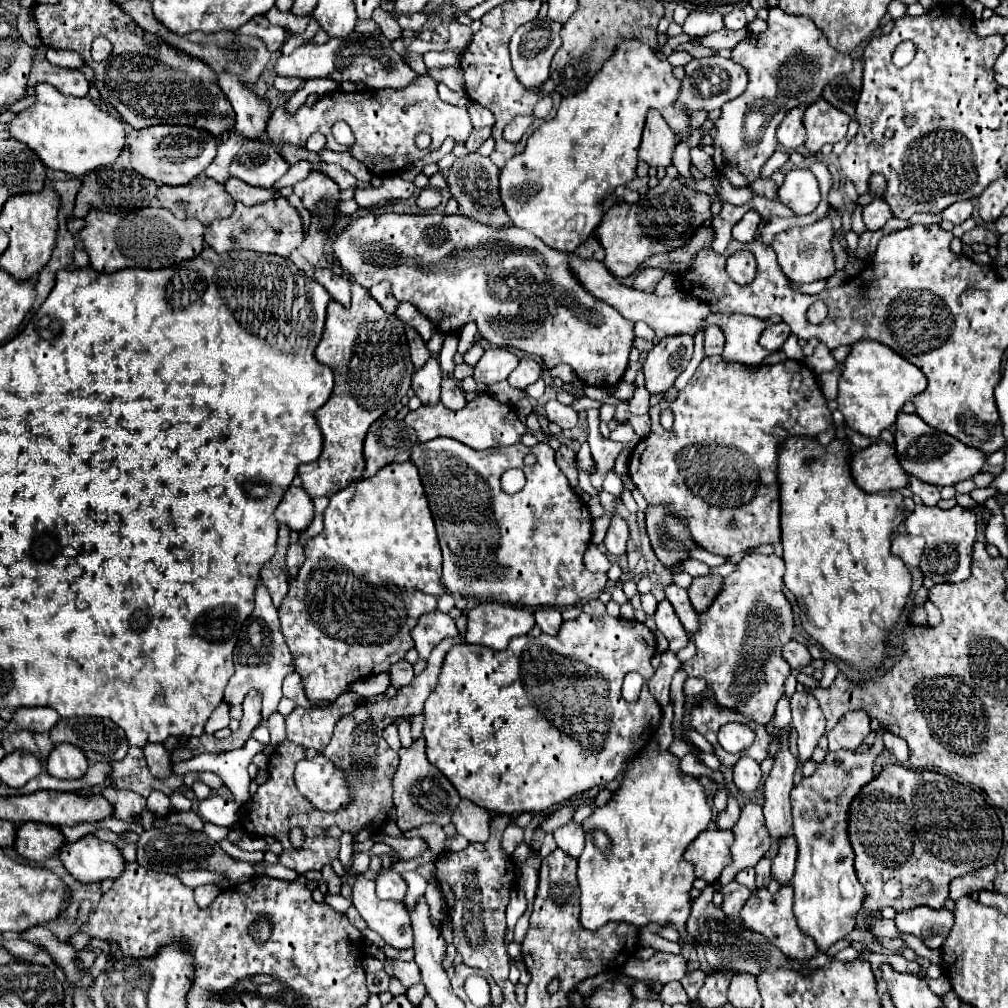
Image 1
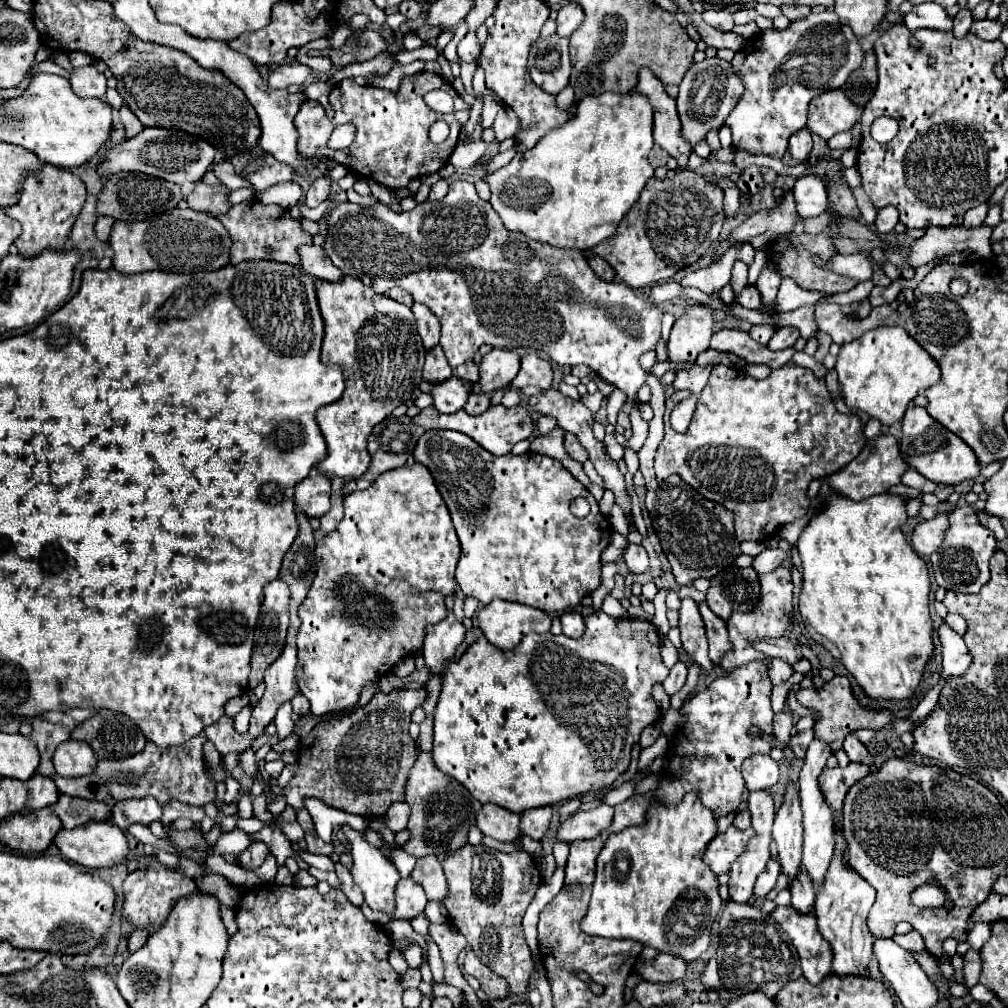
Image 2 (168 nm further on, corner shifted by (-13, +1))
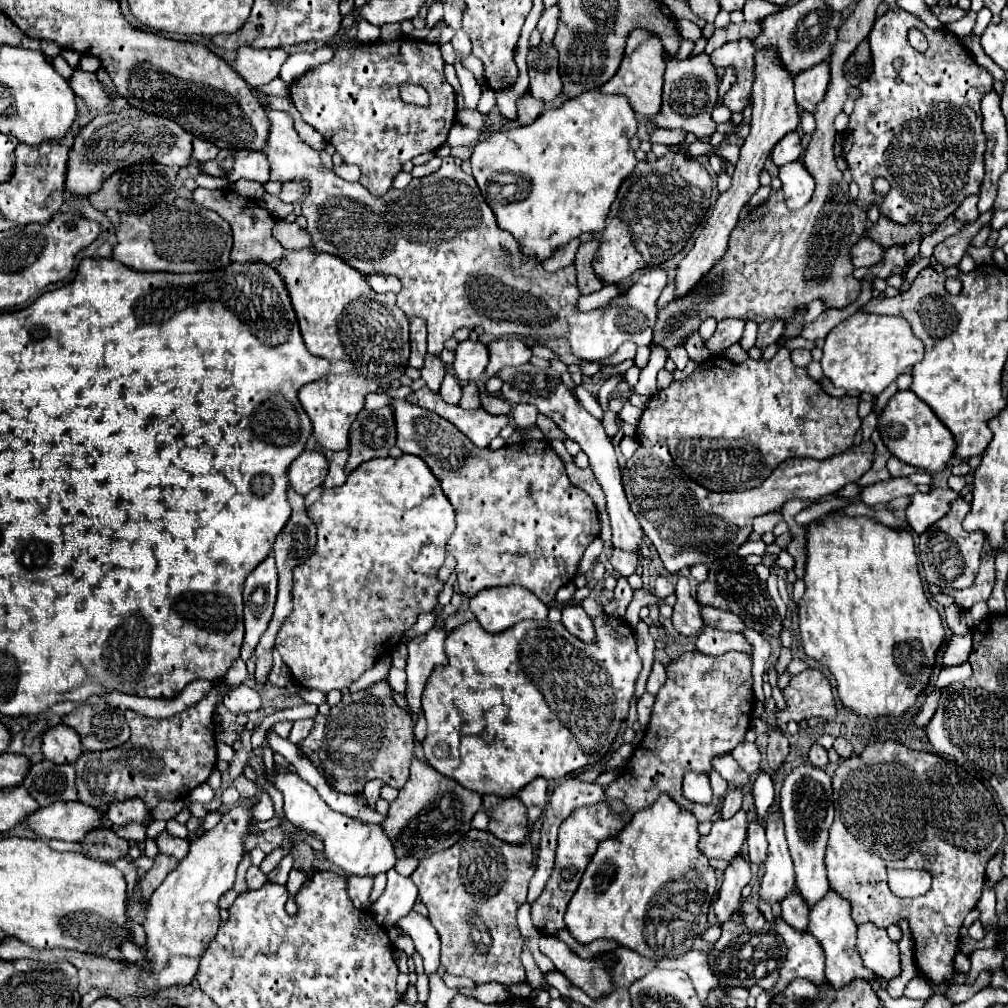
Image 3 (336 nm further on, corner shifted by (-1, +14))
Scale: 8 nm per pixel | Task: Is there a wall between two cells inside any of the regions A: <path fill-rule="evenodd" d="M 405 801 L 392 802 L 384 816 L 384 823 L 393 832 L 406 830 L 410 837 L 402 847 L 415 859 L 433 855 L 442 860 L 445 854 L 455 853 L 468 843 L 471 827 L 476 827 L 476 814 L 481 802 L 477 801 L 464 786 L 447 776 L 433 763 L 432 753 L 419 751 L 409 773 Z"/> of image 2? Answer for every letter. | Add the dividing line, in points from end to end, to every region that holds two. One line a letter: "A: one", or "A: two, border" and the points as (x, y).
A: two, border (403, 801), (410, 808), (406, 828)

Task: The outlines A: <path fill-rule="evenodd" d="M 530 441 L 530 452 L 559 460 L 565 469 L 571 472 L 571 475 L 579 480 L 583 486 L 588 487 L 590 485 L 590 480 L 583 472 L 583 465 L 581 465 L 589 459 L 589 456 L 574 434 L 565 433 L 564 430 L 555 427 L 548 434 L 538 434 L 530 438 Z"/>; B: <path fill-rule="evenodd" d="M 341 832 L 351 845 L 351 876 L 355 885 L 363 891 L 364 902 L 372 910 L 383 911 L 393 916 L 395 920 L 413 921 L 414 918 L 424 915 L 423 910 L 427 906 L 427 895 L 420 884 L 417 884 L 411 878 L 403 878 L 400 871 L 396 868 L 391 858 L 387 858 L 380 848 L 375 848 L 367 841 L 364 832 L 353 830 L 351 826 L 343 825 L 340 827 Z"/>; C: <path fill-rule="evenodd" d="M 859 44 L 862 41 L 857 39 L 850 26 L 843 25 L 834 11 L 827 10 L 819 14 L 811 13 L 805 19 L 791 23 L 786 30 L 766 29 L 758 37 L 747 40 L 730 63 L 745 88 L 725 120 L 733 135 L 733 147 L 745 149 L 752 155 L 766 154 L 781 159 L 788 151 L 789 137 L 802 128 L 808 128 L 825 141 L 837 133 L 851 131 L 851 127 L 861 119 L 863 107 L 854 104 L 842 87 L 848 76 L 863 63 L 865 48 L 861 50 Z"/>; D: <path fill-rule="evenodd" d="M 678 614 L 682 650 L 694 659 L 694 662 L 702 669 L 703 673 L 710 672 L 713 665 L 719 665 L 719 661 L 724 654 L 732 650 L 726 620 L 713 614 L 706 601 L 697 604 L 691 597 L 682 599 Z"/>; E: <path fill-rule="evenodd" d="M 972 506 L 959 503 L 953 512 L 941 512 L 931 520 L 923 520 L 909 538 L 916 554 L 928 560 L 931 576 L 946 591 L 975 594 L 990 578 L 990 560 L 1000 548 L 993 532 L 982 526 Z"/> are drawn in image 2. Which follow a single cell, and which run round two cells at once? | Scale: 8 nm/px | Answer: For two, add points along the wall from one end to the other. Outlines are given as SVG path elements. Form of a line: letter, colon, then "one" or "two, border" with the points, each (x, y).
A: two, border (566, 433), (562, 441), (564, 450), (580, 463)
B: two, border (401, 876), (394, 889), (393, 915)
C: two, border (841, 88), (826, 89), (808, 104), (806, 126)
D: two, border (698, 604), (707, 639), (707, 654), (713, 664)
E: two, border (950, 513), (947, 519), (949, 525), (944, 533), (942, 542), (928, 560)

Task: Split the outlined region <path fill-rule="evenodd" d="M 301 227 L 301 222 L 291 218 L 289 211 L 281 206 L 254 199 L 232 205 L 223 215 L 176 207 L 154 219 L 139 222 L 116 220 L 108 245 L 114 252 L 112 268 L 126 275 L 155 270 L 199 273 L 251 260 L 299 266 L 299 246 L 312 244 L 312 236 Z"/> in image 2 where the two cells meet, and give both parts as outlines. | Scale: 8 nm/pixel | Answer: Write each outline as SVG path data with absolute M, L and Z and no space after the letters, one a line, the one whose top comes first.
M259 199L232 205L226 214L216 215L231 236L231 265L251 260L271 260L299 266L298 248L312 244L312 236L303 230L300 221L294 220L289 211L276 204L263 204Z
M176 207L154 219L134 222L116 220L108 245L113 249L112 268L120 274L160 270L171 273L215 271L231 265L231 236L221 221L209 213Z

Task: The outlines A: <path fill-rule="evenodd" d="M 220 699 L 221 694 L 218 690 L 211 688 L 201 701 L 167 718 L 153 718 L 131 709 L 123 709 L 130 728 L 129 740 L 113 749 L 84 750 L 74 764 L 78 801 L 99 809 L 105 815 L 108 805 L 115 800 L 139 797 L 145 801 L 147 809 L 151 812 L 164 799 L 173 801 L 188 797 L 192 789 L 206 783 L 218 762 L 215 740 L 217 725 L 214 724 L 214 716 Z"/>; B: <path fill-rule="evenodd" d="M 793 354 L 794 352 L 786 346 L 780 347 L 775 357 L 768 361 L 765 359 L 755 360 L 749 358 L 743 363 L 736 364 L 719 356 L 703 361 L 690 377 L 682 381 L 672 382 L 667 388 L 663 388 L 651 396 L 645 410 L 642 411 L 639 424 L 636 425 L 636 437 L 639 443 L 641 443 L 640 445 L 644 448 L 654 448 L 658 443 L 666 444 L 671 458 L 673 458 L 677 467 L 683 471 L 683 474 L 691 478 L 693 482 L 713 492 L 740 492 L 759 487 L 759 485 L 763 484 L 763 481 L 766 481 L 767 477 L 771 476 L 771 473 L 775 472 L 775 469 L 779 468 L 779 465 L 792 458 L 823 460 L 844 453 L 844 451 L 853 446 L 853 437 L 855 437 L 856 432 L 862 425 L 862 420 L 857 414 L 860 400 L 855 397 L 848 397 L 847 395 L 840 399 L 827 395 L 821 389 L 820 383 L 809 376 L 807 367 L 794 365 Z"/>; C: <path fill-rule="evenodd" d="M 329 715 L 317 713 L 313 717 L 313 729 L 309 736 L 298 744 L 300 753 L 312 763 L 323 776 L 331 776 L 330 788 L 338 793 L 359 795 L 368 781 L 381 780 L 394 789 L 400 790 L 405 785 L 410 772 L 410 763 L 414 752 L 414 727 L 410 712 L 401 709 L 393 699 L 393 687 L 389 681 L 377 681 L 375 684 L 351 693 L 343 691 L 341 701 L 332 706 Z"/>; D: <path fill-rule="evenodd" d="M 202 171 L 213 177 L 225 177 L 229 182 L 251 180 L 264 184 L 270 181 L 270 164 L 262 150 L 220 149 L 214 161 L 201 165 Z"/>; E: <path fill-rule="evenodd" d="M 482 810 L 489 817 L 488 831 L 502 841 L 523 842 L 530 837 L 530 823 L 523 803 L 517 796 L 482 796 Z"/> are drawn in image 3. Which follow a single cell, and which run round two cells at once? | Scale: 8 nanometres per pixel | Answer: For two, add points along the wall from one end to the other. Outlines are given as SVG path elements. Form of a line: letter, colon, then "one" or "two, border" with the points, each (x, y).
A: one
B: one
C: one
D: one
E: one

